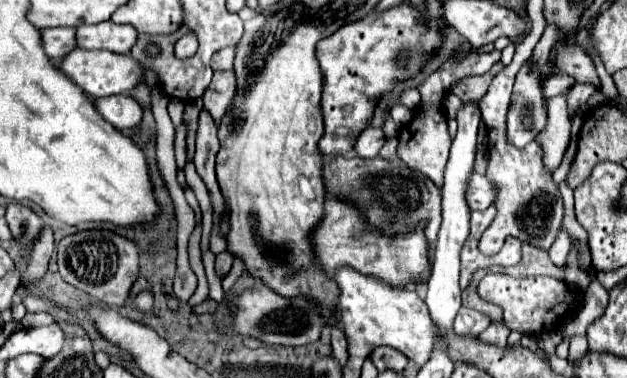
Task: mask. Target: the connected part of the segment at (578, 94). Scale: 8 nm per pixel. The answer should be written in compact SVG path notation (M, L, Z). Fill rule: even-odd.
M577 83L569 93L567 93L567 111L569 111L569 119L573 119L573 115L577 113L577 109L581 105L587 103L587 99L595 93L597 89L593 85L583 85L583 83Z

